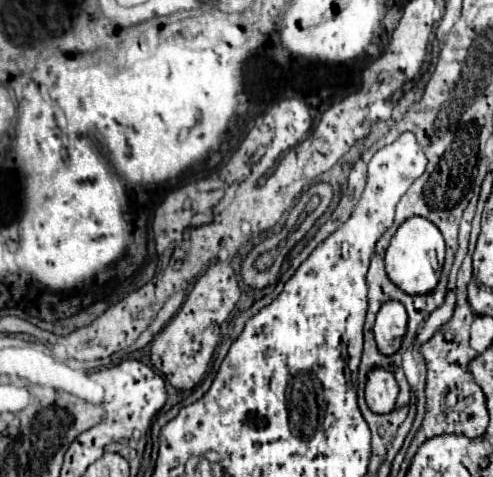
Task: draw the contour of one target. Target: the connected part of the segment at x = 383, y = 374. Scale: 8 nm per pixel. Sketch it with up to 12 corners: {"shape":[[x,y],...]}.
{"shape":[[390,371],[368,373],[366,403],[386,415],[396,409],[398,383]]}

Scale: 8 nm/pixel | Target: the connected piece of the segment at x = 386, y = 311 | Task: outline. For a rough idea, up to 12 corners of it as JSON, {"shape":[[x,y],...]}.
{"shape":[[384,303],[374,337],[380,353],[392,357],[402,347],[408,315],[404,305]]}

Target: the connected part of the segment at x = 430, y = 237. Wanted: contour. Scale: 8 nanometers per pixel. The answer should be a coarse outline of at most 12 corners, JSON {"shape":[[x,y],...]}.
{"shape":[[406,219],[386,249],[386,275],[428,295],[444,239],[428,219]]}

